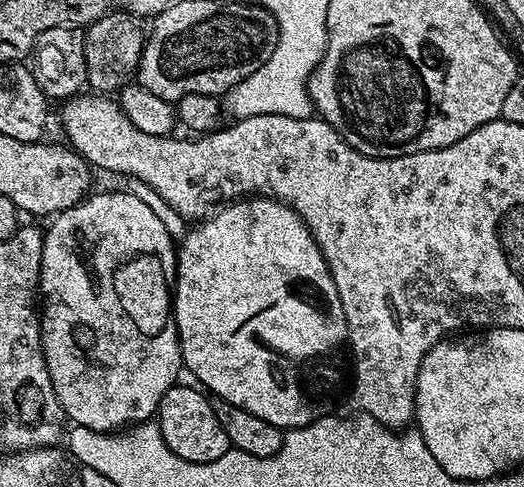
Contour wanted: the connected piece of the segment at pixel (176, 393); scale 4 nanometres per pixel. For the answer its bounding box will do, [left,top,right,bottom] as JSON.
[155,382,231,464]

